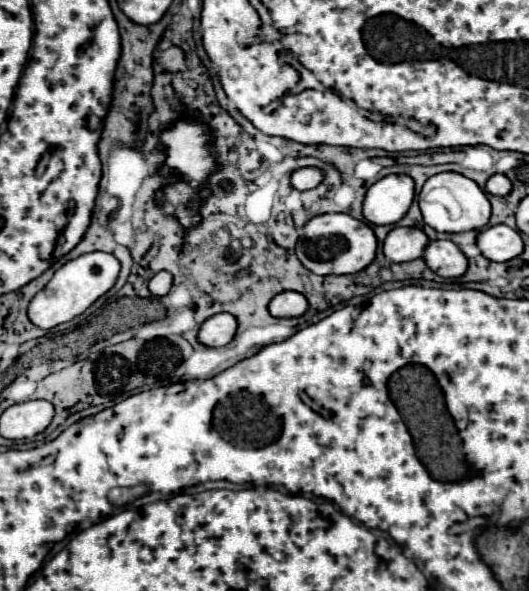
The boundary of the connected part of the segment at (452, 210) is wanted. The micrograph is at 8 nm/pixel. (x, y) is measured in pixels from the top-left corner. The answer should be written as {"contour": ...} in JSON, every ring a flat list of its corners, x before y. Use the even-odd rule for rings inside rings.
{"contour":[[442,172,442,174,428,178,418,196,418,202,420,202,424,222,438,232,480,230,488,224,490,210,492,210,482,188,474,180,470,180,458,172]]}

